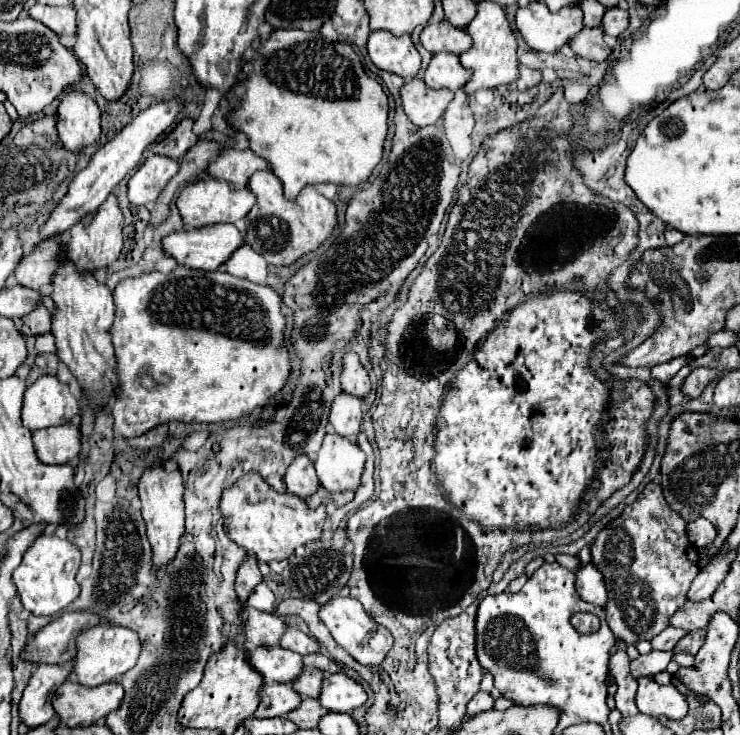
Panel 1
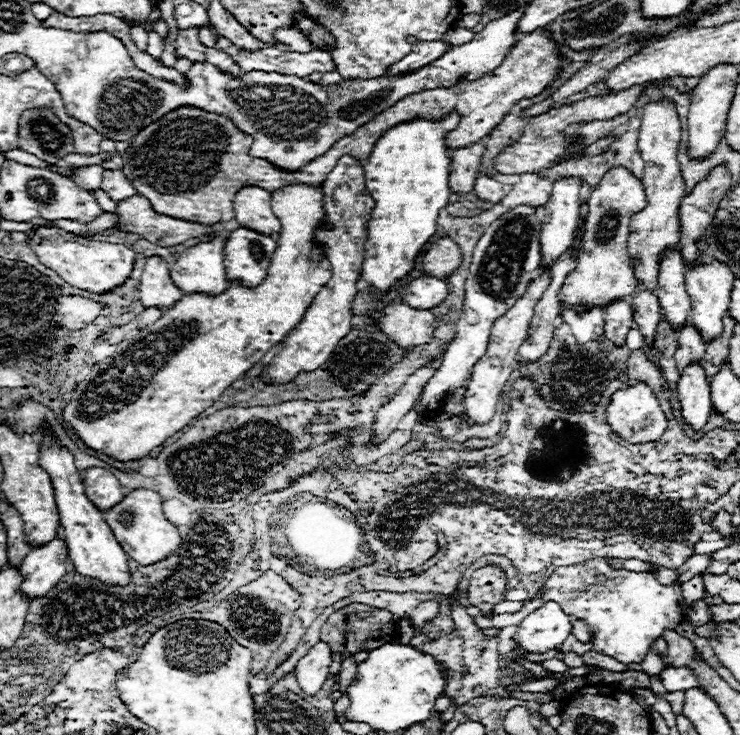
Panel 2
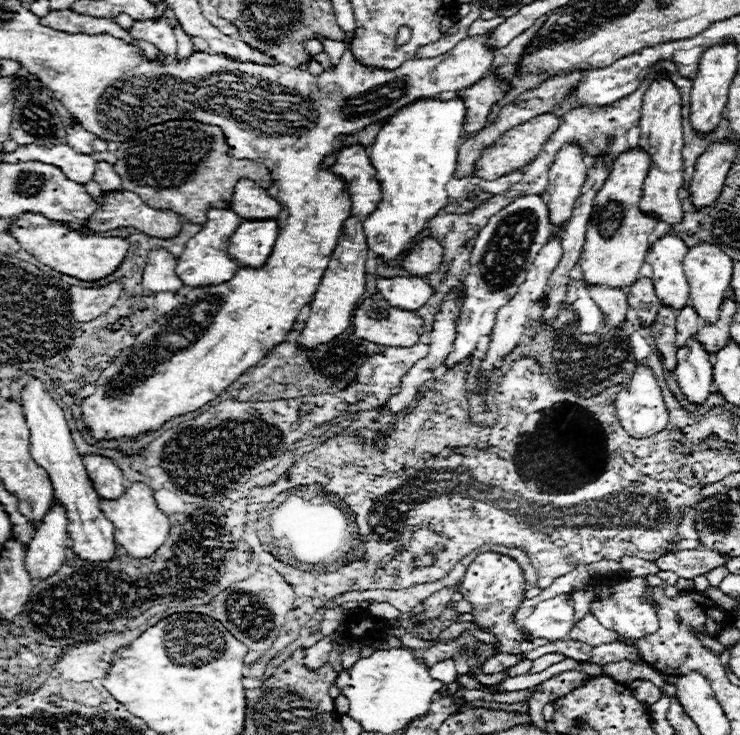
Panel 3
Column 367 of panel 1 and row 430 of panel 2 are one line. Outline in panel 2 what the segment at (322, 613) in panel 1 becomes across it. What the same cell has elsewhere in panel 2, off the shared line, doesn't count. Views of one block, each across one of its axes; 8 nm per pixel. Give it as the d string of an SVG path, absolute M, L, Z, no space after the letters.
M638 382L634 386L628 386L626 390L618 390L614 392L608 408L606 408L606 420L610 424L610 428L626 442L630 444L646 444L646 442L656 442L660 440L660 436L666 430L666 416L660 410L660 404L654 396L654 392Z

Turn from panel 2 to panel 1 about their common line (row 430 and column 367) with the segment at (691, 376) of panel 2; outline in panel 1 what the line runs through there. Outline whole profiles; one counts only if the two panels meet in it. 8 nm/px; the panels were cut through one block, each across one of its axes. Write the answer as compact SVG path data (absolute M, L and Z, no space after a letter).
M344 672L338 674L326 674L322 682L322 692L320 692L320 704L330 710L330 712L352 712L354 708L362 706L368 696L364 688L348 678Z

